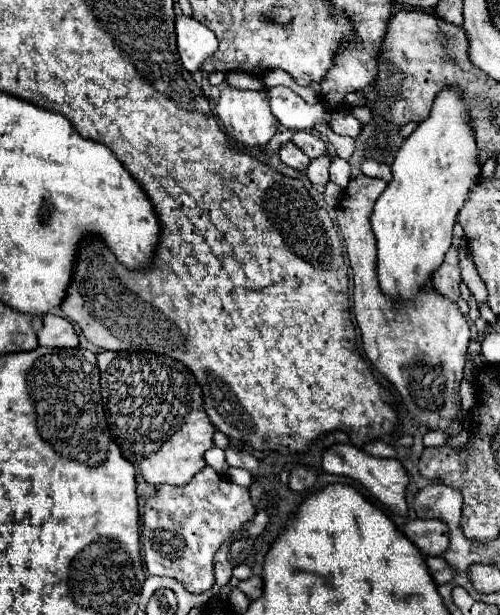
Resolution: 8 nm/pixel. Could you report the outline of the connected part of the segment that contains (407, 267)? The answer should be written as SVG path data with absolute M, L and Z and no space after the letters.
M445 87L437 93L431 113L419 127L403 141L395 161L391 165L393 179L375 203L371 215L371 227L377 237L377 273L381 291L391 299L411 299L421 287L429 285L431 273L443 263L447 249L451 247L451 231L459 209L467 201L469 191L479 183L481 163L471 127L469 107L463 101L463 93L453 87Z

